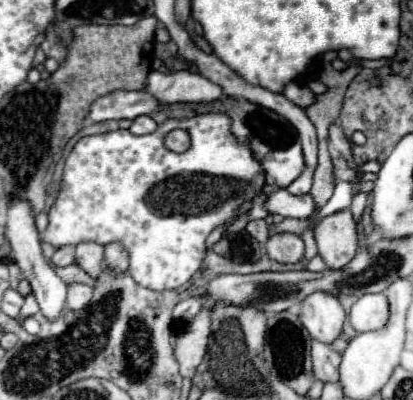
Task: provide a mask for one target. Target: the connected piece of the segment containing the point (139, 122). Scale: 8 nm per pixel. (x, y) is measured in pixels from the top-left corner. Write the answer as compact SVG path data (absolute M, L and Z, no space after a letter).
M140 115L140 117L136 117L134 121L132 121L132 127L130 127L130 131L134 133L134 135L146 135L146 133L152 133L152 131L156 131L156 121L152 119L152 117L148 117L148 115Z

